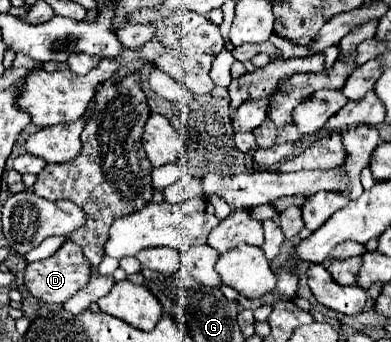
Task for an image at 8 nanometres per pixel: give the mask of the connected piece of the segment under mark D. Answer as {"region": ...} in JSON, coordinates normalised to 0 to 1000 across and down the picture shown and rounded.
{"region":[[[171,705],[125,757],[74,769],[64,781],[64,845],[74,851],[79,868],[90,868],[90,874],[100,874],[110,886],[166,886],[187,857],[197,857],[207,839],[223,833],[228,810],[233,810],[233,775],[217,757],[207,722]]]}

